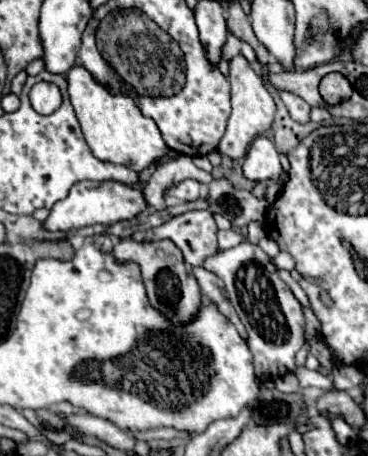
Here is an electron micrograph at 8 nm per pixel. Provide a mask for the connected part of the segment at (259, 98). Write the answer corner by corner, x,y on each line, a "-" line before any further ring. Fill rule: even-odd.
235,55
231,59
229,83
231,83
231,107
233,109
231,109
231,117
227,121
225,135
219,143
219,153
229,155
233,159
239,159
239,157
245,157
247,147
253,143
253,139
263,135
273,125
275,101
269,95
269,91
263,83
263,77
255,71
255,67
243,55

